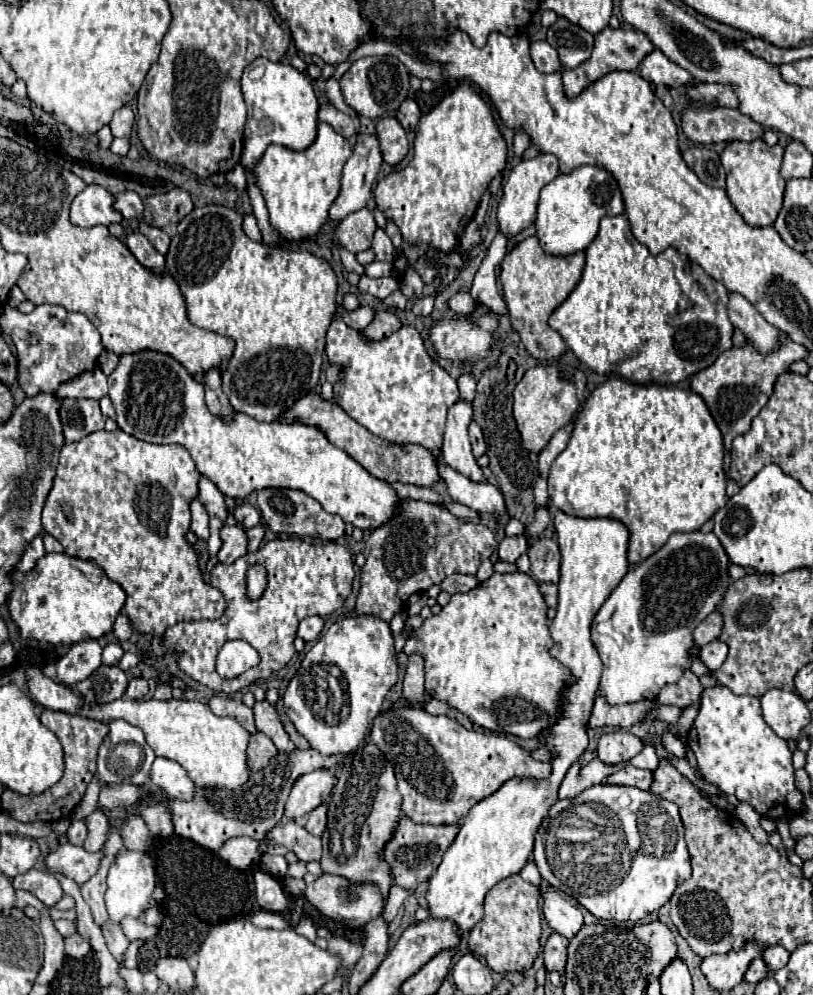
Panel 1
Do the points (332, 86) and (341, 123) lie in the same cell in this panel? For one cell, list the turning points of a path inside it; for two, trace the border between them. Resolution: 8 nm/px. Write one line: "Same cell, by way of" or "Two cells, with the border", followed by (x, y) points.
Two cells, with the border (326, 101), (331, 103), (338, 110), (340, 110), (340, 112), (343, 112), (348, 116), (358, 116)

